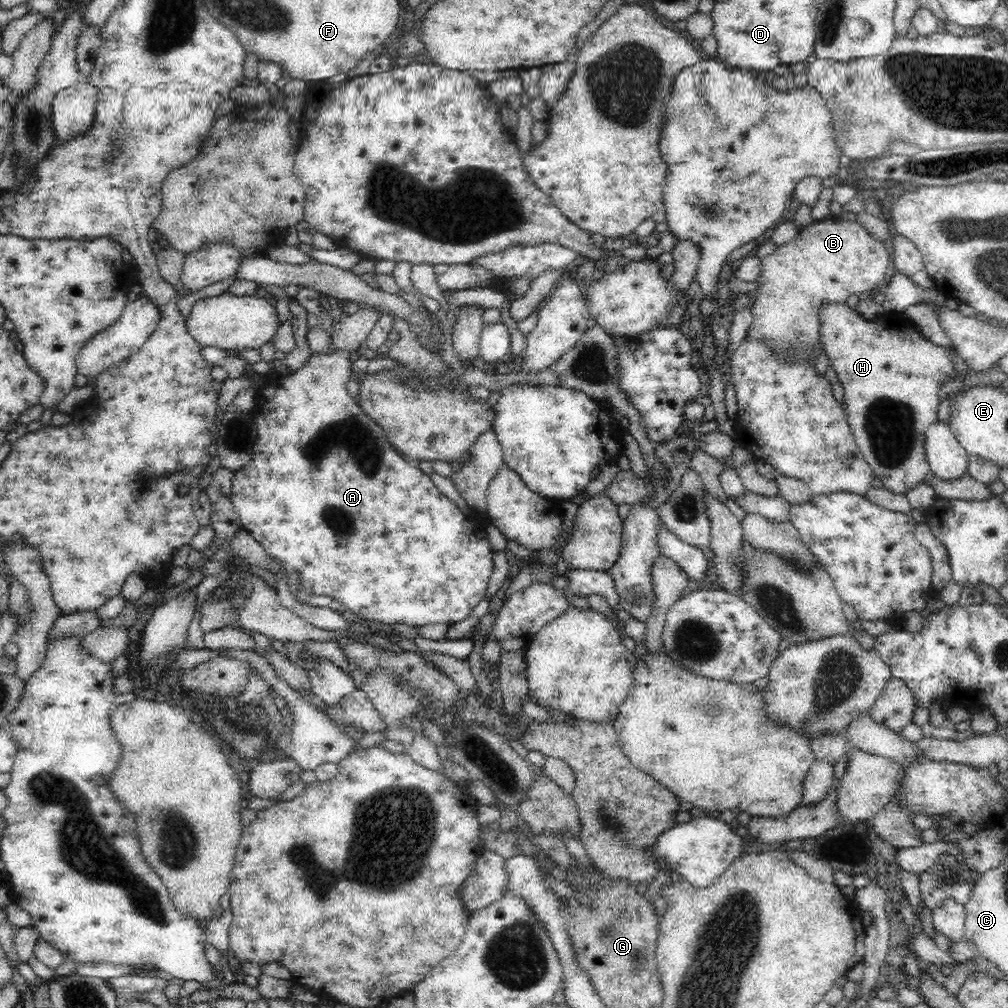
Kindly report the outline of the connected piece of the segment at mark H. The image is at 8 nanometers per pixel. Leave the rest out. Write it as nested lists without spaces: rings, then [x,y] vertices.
[[[824,304],[820,308],[820,341],[824,345],[824,352],[829,360],[829,366],[836,373],[836,378],[844,390],[844,409],[846,419],[850,426],[852,436],[856,442],[858,451],[862,454],[864,461],[872,470],[874,476],[878,476],[884,483],[884,489],[898,495],[908,495],[910,490],[916,489],[920,484],[927,481],[927,477],[931,472],[927,457],[925,456],[925,433],[928,426],[932,423],[939,422],[938,408],[940,406],[940,395],[938,393],[942,390],[944,380],[954,372],[954,364],[950,359],[949,349],[943,346],[938,346],[936,343],[929,341],[924,335],[914,332],[912,328],[898,328],[890,322],[882,322],[880,319],[866,320],[858,312],[852,311],[846,304],[840,306],[839,304]]]

